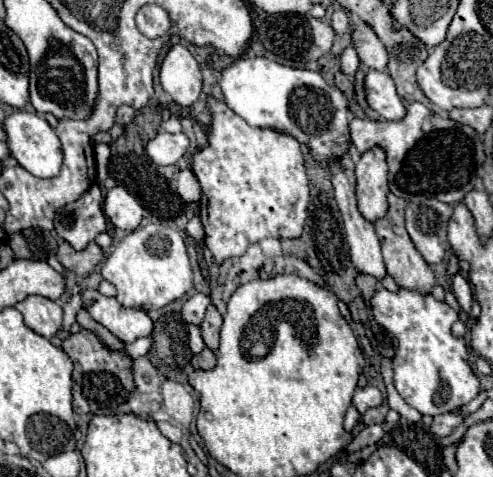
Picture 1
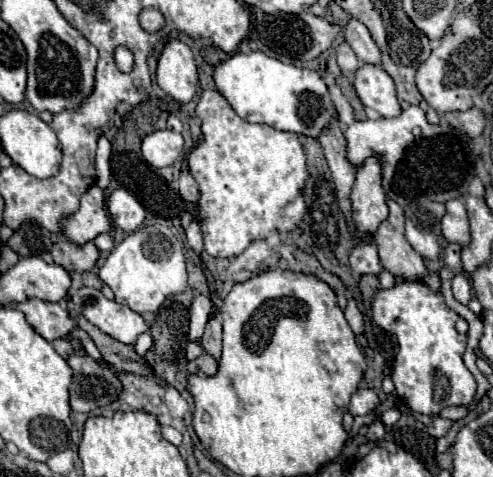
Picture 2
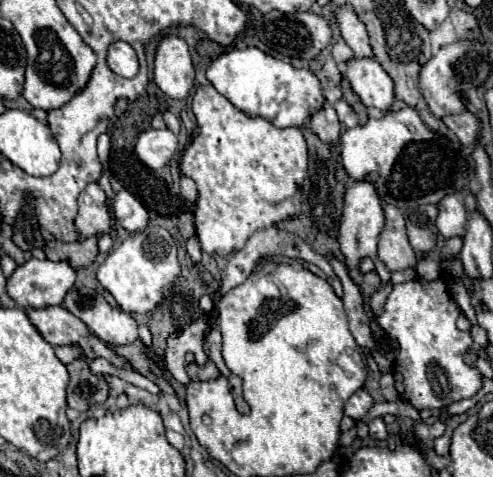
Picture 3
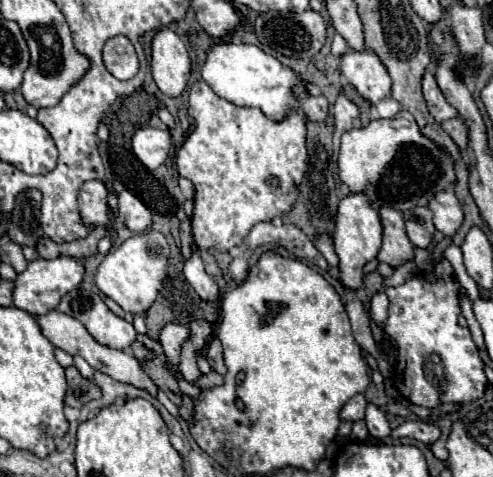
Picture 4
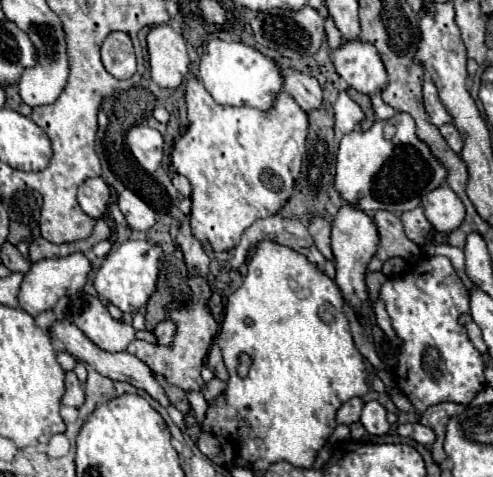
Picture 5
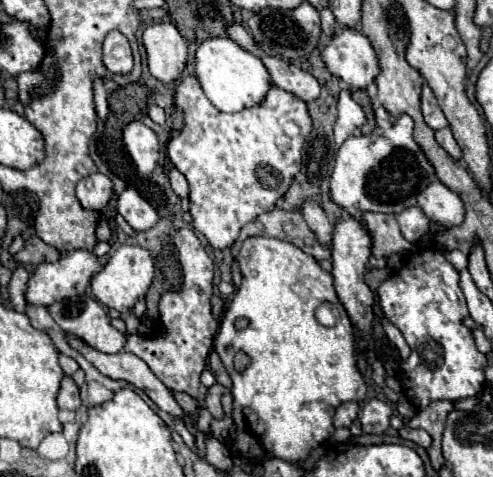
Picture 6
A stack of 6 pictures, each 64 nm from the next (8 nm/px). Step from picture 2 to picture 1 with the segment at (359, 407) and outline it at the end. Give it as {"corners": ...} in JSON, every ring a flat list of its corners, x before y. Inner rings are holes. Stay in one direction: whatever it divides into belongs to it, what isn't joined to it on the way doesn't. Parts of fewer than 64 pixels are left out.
{"corners":[[364,386,364,388,358,388,354,392,354,398,352,398,352,404,358,408,360,414,364,414,368,408,372,406,380,406,384,402,384,396,382,392,376,388,376,386]]}

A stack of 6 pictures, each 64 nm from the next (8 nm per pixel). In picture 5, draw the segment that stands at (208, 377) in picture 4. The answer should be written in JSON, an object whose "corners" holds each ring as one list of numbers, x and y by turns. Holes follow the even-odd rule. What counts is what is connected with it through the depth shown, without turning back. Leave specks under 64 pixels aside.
{"corners":[[212,378,210,382,204,384,202,394,204,394,204,398,206,398,208,402,212,402,220,392,224,392,224,388,226,388,226,382,222,382,220,378]]}

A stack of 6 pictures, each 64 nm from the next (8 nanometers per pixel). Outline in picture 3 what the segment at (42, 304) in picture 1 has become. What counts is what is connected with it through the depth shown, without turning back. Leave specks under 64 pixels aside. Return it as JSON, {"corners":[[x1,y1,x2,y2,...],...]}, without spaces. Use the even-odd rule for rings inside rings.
{"corners":[[26,306,24,310,30,322,36,326,36,330,42,334,42,338,52,346,80,344,90,360,94,360,96,356,104,356,116,368,128,368,124,358,116,356,104,342,96,340,96,336,90,334,90,328,80,318,72,316,64,306,46,306,46,308]]}

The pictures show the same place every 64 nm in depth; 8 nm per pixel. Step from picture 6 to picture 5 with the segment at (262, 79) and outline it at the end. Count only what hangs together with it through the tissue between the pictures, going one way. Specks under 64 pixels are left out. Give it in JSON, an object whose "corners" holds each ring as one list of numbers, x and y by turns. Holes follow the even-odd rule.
{"corners":[[210,40,206,44,204,56,200,60,200,80,204,82,206,90,218,104,224,106,254,106,260,110,270,110,276,96,282,92,284,76,276,62,252,46,242,42,224,42,224,40]]}

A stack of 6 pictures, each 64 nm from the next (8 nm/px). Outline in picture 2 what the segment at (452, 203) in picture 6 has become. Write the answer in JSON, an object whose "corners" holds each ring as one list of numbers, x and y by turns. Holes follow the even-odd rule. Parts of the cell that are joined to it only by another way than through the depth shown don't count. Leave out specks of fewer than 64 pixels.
{"corners":[[460,200,446,202,446,216,442,218,442,234,448,242,456,242,462,248,468,246,470,224,468,224,466,208]]}

